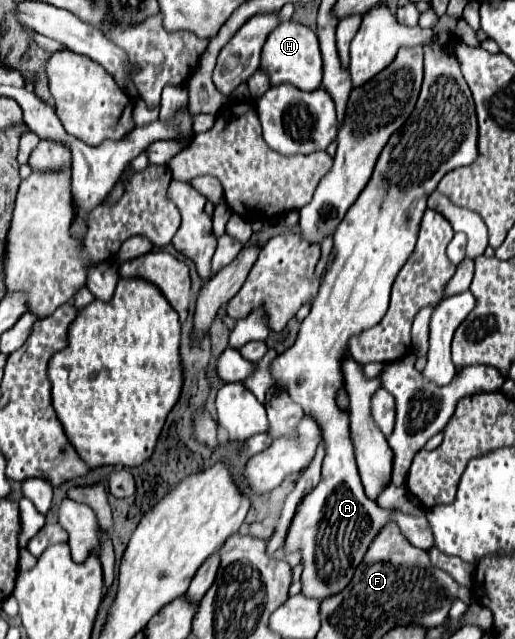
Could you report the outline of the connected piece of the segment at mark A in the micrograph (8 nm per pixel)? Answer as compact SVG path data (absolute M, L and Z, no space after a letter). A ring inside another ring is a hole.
M427 44L425 78L417 106L411 118L389 138L379 154L371 182L337 226L333 236L335 258L321 280L319 294L299 328L295 344L275 356L269 366L275 386L287 392L307 416L315 418L325 444L321 482L301 498L283 542L287 554L301 554L301 594L307 598L325 600L339 594L351 582L375 534L387 522L395 522L413 546L423 550L433 546L433 534L425 514L418 517L399 510L383 510L375 500L367 498L355 462L349 412L339 408L335 398L345 388L341 368L349 356L351 336L373 328L385 316L391 284L415 248L427 198L449 170L475 162L479 156L477 130L471 90L455 56L441 44Z

